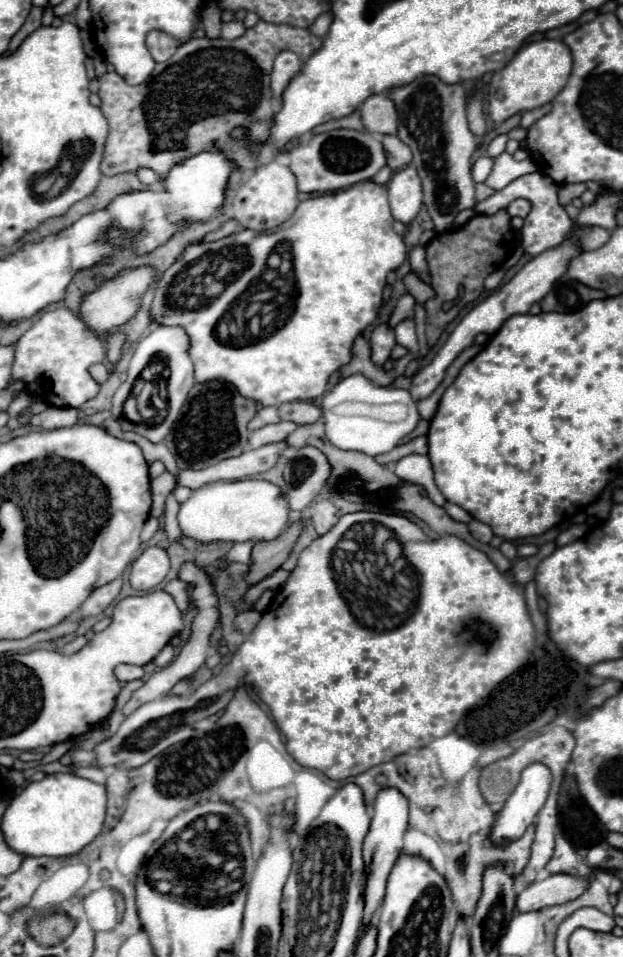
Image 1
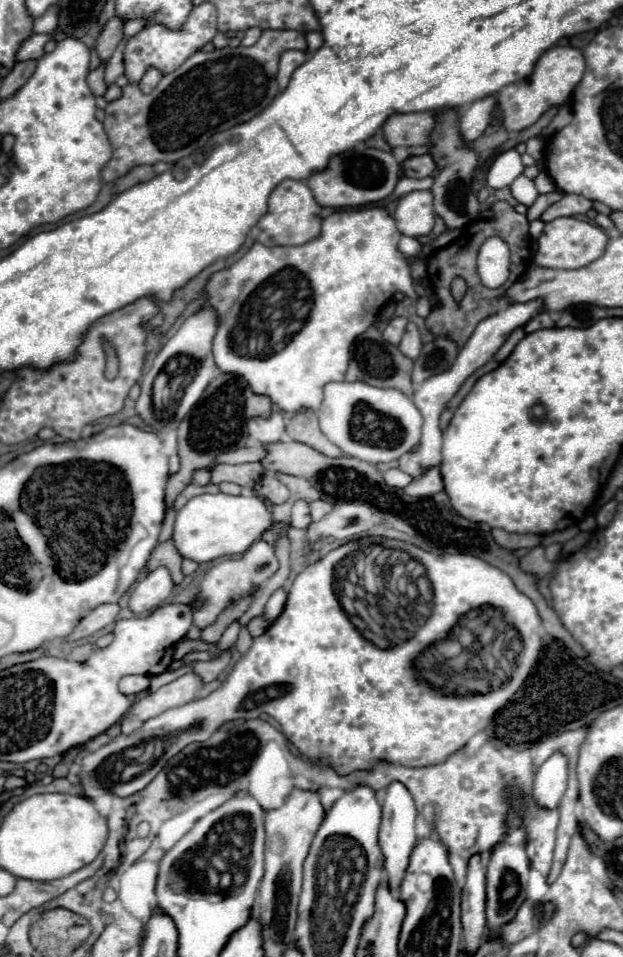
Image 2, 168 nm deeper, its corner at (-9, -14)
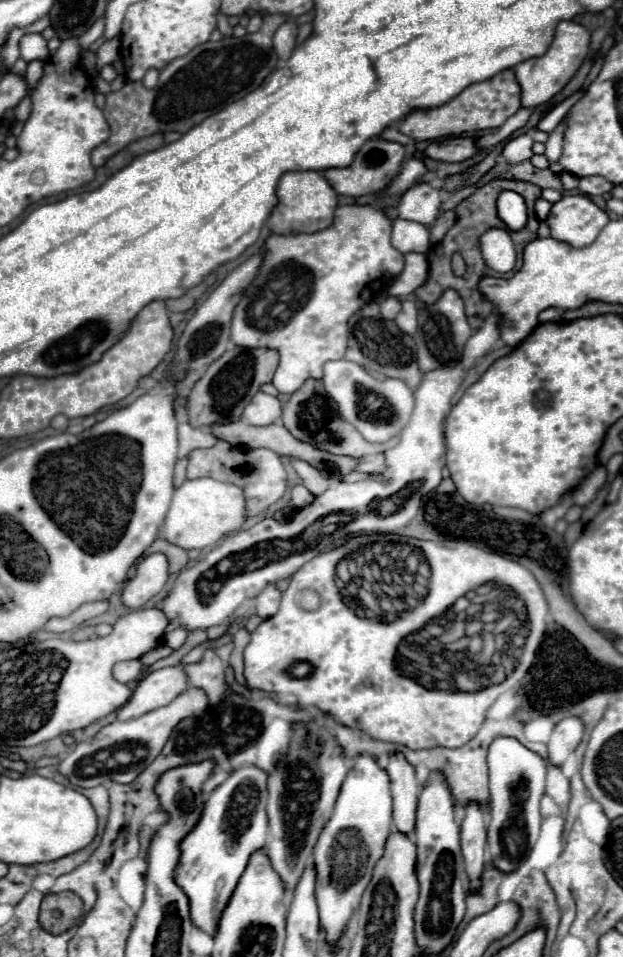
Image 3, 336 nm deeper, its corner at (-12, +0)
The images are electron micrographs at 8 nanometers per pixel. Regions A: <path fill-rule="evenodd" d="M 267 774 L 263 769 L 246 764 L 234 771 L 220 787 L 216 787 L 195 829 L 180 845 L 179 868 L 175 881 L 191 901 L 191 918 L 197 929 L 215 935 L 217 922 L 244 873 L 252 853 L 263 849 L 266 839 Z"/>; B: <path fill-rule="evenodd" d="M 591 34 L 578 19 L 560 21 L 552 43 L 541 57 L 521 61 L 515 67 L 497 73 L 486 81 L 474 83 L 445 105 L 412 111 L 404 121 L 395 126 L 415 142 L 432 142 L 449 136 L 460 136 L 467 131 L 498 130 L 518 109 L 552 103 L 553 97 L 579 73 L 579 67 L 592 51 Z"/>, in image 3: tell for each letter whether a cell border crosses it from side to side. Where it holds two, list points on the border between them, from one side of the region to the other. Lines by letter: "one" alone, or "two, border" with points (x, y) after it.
A: one
B: two, border (513, 68), (520, 87), (522, 106)

